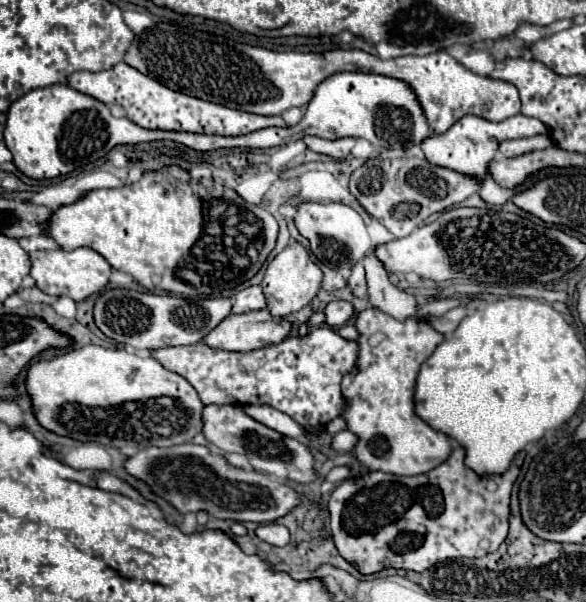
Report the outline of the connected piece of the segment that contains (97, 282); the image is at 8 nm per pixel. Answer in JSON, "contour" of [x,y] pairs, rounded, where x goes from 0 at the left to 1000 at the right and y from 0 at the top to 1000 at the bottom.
{"contour":[[[131,410],[125,417],[56,417],[53,420],[53,460],[63,467],[63,477],[80,490],[114,490],[128,500],[142,500],[159,487],[169,487],[189,460],[189,440],[176,424],[152,410]]]}

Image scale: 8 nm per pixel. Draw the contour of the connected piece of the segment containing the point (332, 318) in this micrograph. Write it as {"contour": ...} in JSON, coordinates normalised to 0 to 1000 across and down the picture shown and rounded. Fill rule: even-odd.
{"contour":[[[565,500],[555,510],[555,523],[558,523],[558,540],[561,543],[582,543],[599,527],[606,527],[606,513],[596,500]]]}

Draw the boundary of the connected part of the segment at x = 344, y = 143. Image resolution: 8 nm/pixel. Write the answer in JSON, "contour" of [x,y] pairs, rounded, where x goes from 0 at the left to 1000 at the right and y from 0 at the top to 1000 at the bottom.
{"contour":[[[520,228],[520,241],[538,251],[538,254],[551,254],[551,257],[561,257],[568,264],[589,264],[602,241],[606,241],[606,228],[582,228],[582,231],[548,231],[548,228]]]}

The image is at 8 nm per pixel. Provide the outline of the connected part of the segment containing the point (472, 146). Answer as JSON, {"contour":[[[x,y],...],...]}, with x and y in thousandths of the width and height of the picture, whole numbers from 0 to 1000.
{"contour":[[[889,188],[886,191],[875,191],[875,194],[862,198],[862,201],[852,201],[852,204],[831,201],[824,194],[814,194],[814,191],[794,191],[783,201],[776,201],[759,221],[739,221],[725,234],[718,234],[718,248],[722,248],[722,254],[725,254],[725,261],[729,261],[729,267],[735,274],[766,277],[766,281],[776,281],[783,287],[814,294],[821,301],[821,311],[817,311],[821,331],[834,334],[838,341],[855,341],[855,337],[869,334],[869,324],[875,317],[848,307],[834,294],[834,284],[831,284],[834,267],[848,254],[852,234],[886,231],[886,228],[910,228],[910,224],[920,224],[920,221],[937,221],[933,208],[923,204],[923,201],[916,201],[913,194],[899,194],[899,191],[889,191]]]}

